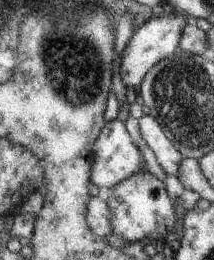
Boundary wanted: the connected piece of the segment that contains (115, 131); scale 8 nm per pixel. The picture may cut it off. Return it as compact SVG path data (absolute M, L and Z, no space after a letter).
M118 119L110 120L110 122L107 122L104 126L104 129L100 130L99 138L96 138L95 146L92 146L92 162L94 165L91 169L91 182L105 190L114 188L114 186L118 186L120 182L128 180L130 176L142 172L142 156L140 156L140 150L138 150L138 146L130 140L130 134L128 134L124 122Z

